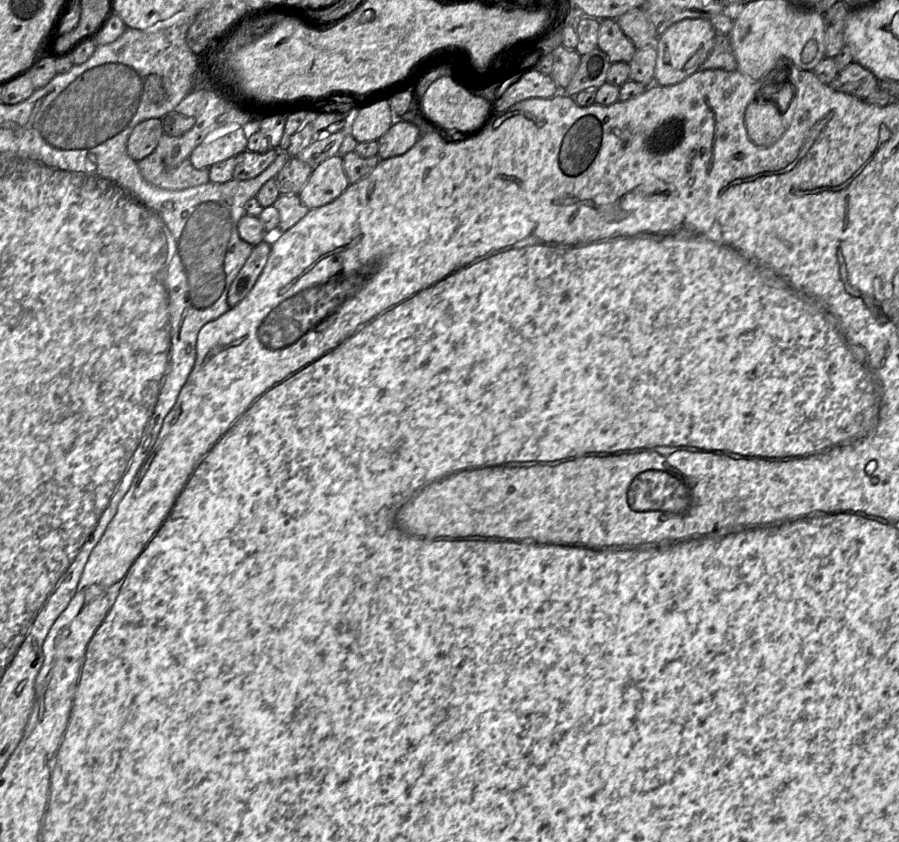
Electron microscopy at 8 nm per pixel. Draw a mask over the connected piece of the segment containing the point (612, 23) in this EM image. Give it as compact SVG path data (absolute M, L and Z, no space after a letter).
M603 19L600 21L597 47L602 50L612 63L629 63L636 48L631 40L623 33L616 19Z

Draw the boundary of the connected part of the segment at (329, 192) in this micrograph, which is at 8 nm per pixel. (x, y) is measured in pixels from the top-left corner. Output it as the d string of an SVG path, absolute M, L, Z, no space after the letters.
M335 155L314 168L299 196L308 209L315 209L334 201L349 185L343 156Z

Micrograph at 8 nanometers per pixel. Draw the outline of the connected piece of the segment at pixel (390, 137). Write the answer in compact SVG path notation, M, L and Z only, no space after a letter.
M394 122L378 140L380 159L400 156L409 151L419 139L417 127L407 122Z

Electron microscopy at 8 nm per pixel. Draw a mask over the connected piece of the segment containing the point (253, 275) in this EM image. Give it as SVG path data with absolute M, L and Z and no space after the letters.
M270 238L253 248L229 288L227 303L230 308L240 304L250 293L267 263L270 251Z

